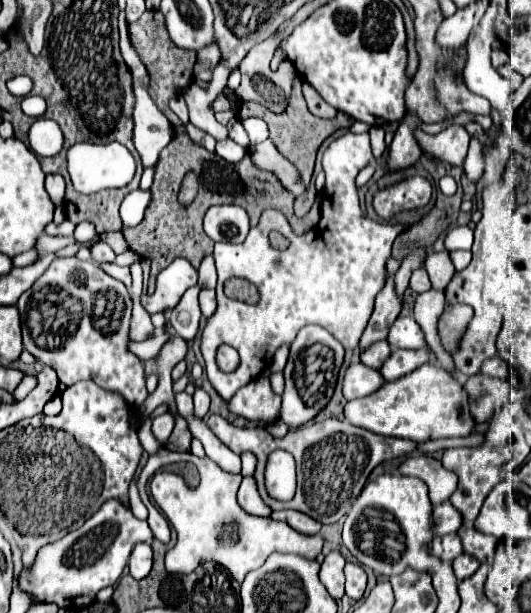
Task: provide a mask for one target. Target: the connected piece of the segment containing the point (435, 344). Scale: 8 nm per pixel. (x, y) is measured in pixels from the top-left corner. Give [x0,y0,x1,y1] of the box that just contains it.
[414,290,454,374]

